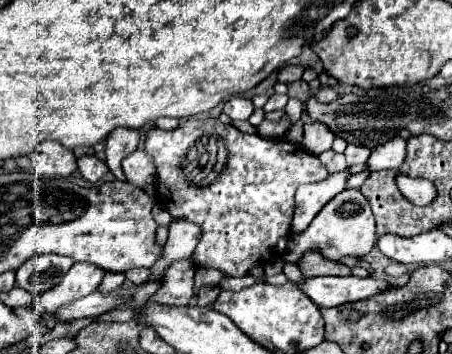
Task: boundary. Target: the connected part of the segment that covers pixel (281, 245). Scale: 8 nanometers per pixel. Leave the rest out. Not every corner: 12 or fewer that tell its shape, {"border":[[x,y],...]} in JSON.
{"border":[[215,118],[151,128],[157,194],[203,230],[193,264],[281,258],[293,196],[327,178]]}

